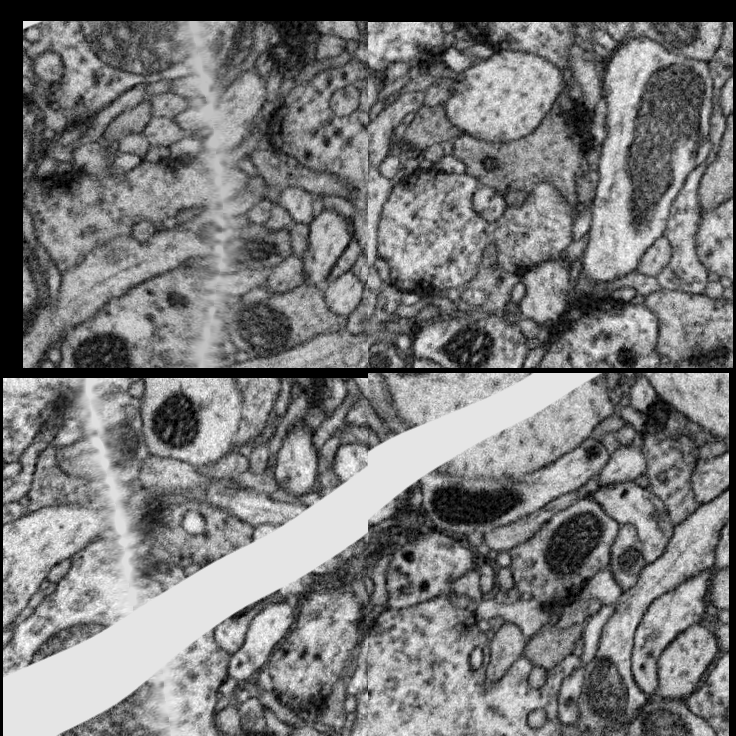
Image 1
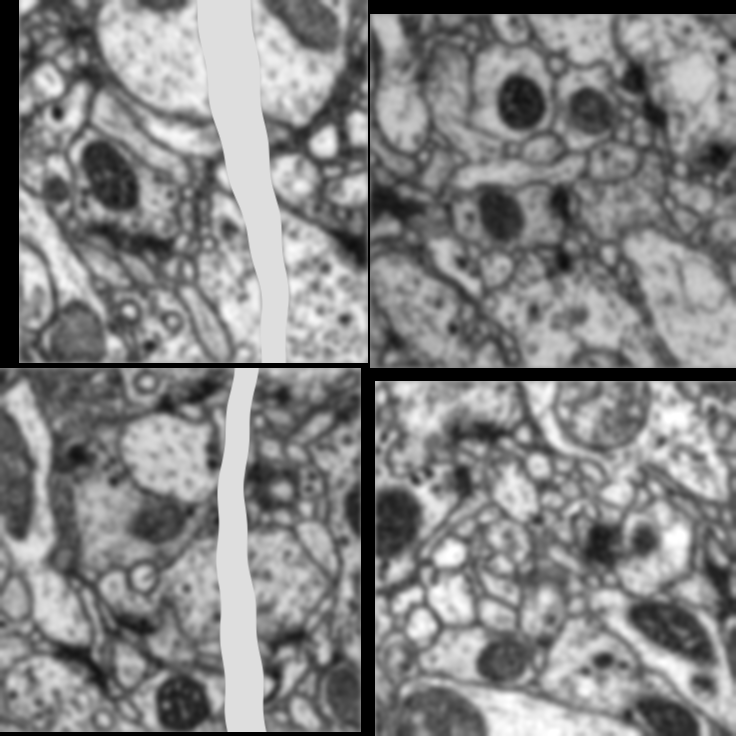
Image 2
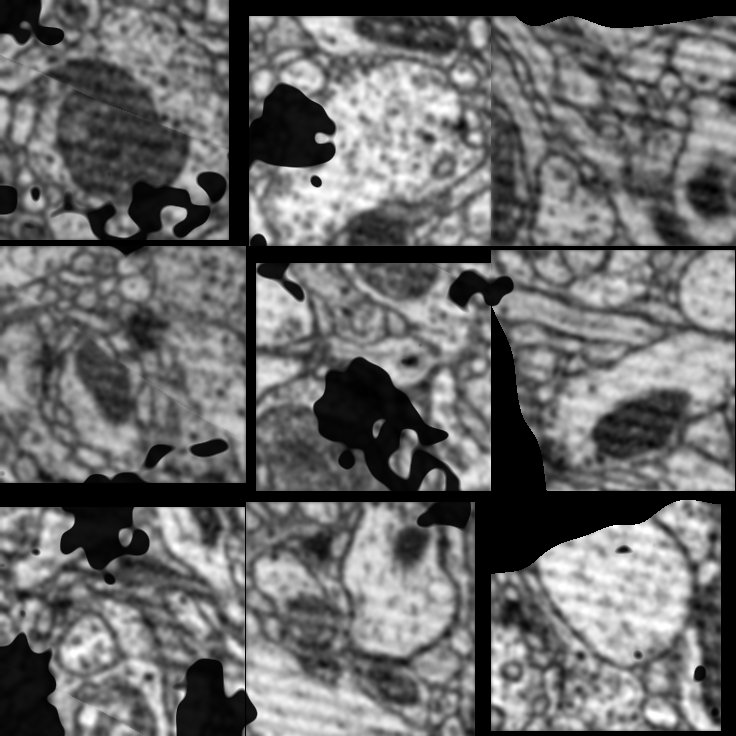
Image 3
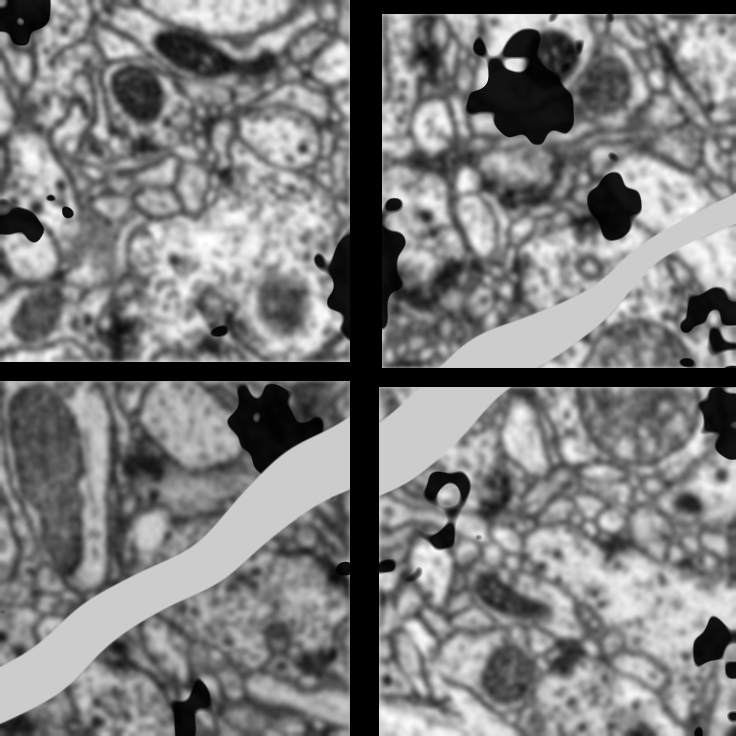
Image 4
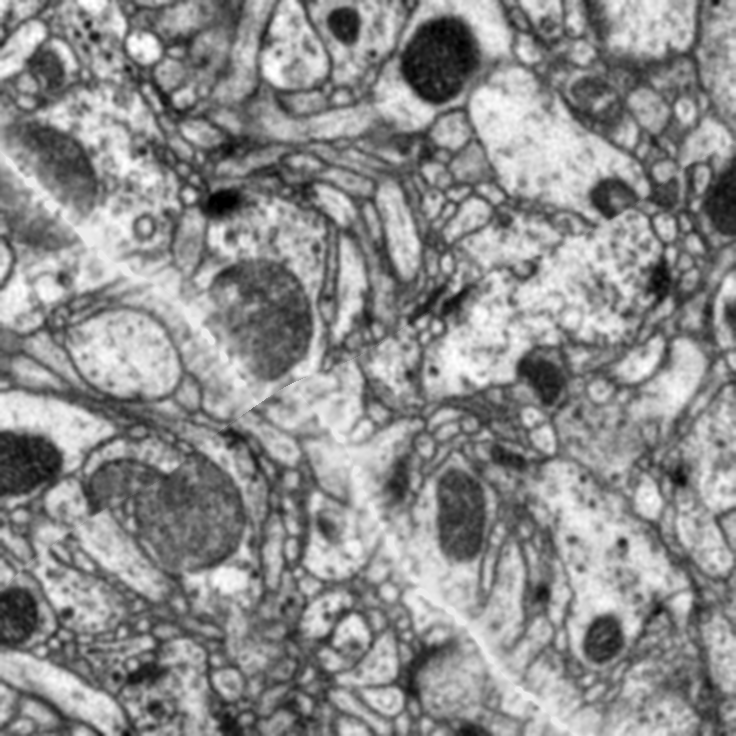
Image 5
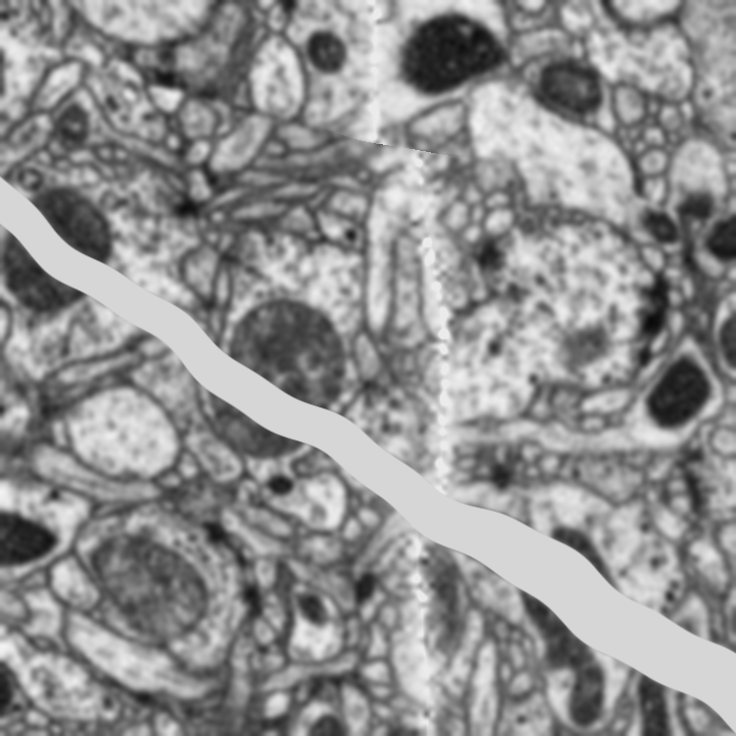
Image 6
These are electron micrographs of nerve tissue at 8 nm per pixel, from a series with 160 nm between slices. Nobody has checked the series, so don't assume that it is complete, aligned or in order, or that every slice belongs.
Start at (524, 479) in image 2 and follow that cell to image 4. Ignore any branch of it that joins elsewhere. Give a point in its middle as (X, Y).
(522, 439)

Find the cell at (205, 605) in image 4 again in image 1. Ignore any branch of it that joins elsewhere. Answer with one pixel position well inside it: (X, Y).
(426, 227)

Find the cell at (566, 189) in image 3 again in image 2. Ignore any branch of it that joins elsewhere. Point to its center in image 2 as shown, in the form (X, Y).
(362, 129)

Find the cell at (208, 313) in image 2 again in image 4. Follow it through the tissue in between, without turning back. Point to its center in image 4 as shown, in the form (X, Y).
(191, 185)

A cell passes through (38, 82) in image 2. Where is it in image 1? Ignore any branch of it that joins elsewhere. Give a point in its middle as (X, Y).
(627, 464)

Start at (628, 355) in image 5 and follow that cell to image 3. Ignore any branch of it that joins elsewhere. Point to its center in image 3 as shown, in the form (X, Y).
(490, 211)

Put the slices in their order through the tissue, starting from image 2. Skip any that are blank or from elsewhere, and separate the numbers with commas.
2, 1, 4, 6, 5, 3

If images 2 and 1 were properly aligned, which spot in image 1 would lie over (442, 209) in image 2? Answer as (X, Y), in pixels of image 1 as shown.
(261, 522)

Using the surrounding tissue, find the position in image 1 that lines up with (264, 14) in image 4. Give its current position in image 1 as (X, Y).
(431, 413)

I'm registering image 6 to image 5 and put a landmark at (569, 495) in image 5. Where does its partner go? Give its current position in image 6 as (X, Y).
(575, 519)

